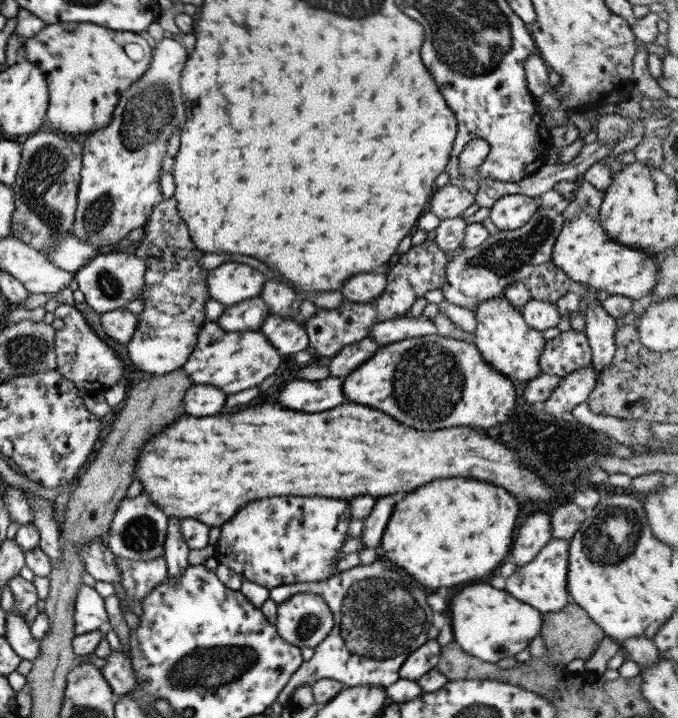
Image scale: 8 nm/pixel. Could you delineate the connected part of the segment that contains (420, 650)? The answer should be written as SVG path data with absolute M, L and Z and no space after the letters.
M427 640L424 646L419 646L401 666L402 679L418 680L430 672L441 659L442 649L436 640Z

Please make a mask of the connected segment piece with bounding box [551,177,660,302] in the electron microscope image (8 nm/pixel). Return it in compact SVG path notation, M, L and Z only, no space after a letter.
M580 177L577 193L563 212L564 225L554 244L551 261L568 274L575 287L594 288L596 293L606 290L608 296L622 295L645 302L658 285L660 260L608 238L600 223L602 201L603 192Z

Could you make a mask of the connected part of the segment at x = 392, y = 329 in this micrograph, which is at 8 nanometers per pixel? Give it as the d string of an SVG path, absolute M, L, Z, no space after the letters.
M426 316L418 317L396 317L371 326L368 337L372 337L379 347L400 342L407 338L416 336L428 336L429 334L438 334L434 323Z

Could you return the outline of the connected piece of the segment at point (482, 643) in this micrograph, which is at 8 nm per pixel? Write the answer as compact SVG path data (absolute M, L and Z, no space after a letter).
M488 584L468 586L456 594L450 606L450 614L454 640L462 646L464 652L491 663L504 658L515 658L516 654L528 649L530 642L542 632L544 624L543 614L536 608L522 604L508 596L508 592L496 590Z

